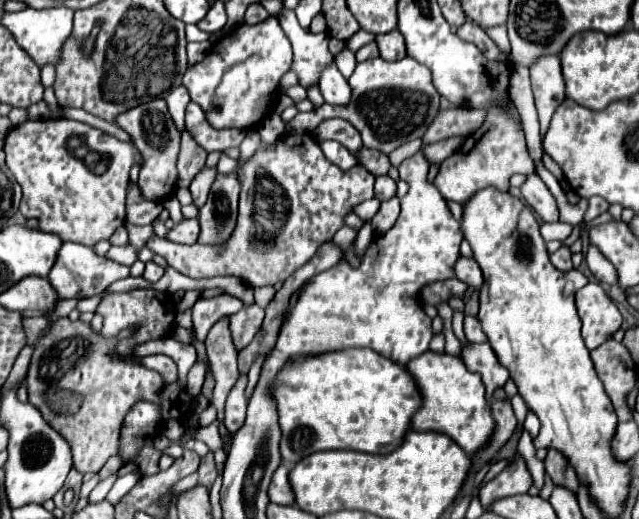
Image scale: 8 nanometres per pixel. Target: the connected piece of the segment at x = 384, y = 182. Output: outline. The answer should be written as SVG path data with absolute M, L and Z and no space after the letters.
M383 175L383 177L375 179L375 197L379 201L391 199L391 197L395 197L395 193L397 193L397 183L389 175Z

